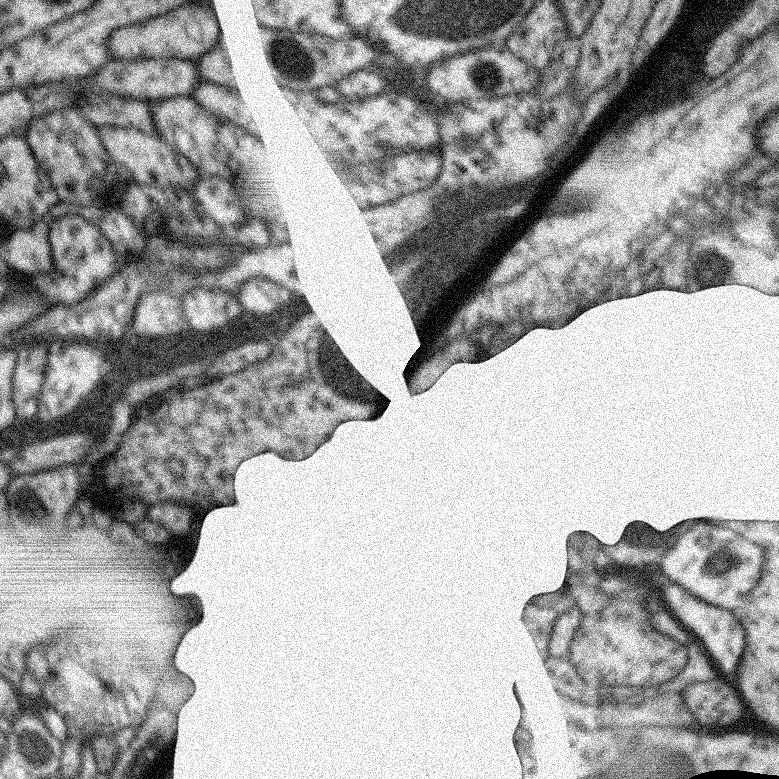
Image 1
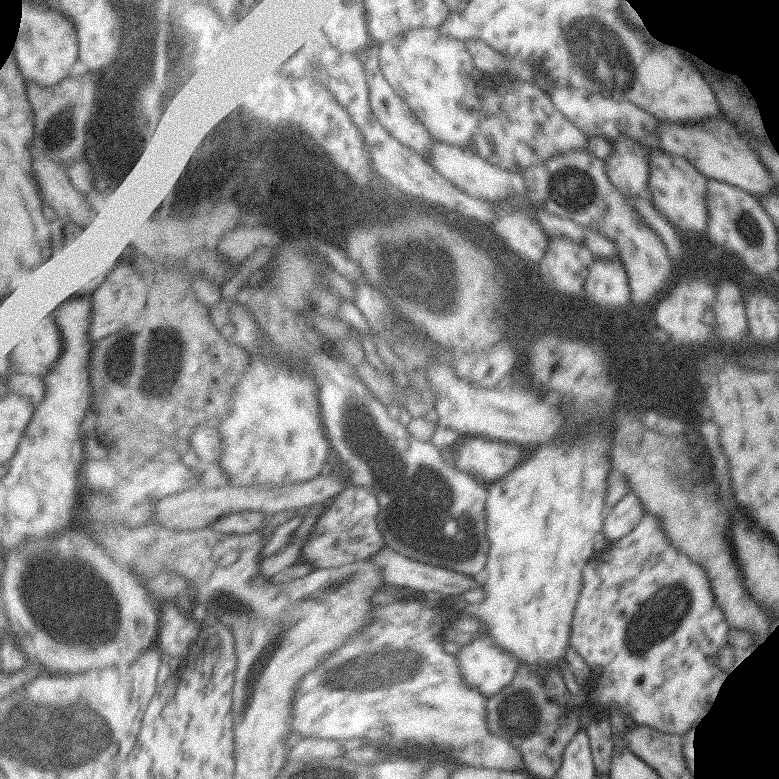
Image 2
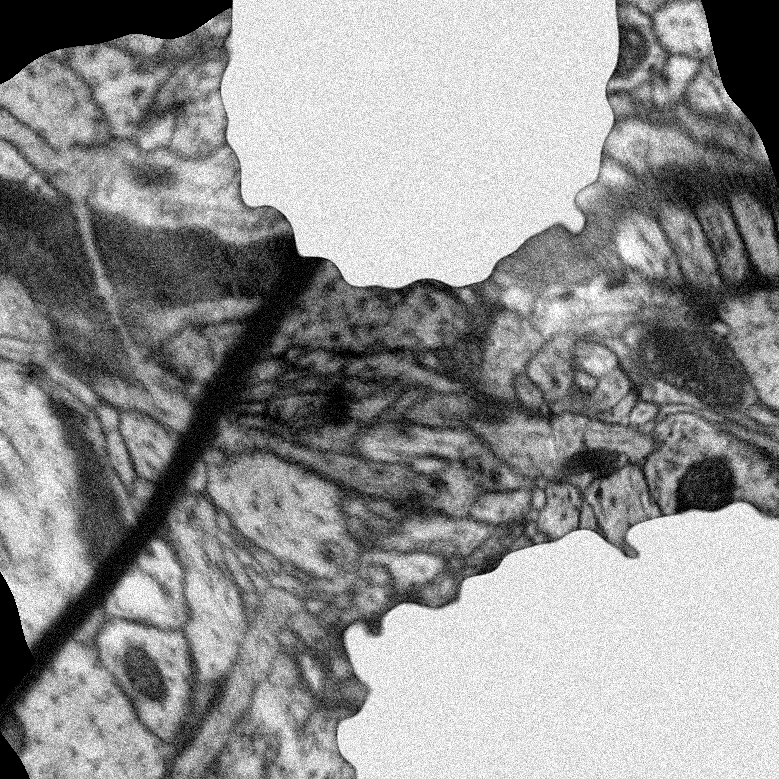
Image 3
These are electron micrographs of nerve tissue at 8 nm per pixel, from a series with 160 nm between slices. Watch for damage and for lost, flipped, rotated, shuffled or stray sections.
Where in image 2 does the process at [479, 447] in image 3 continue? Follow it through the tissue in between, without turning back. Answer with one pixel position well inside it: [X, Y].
[343, 537]

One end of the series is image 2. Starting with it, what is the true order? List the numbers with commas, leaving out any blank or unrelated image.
2, 3, 1

